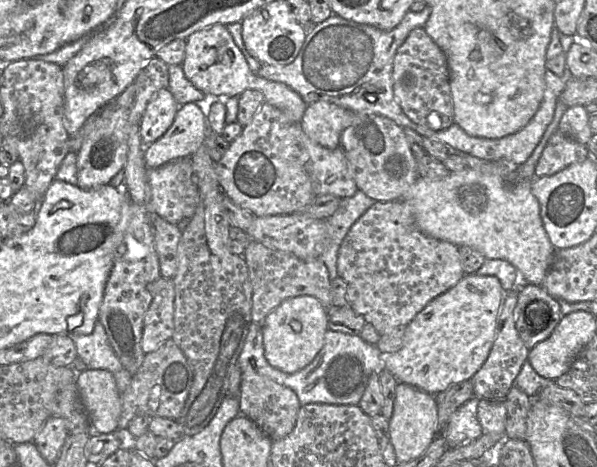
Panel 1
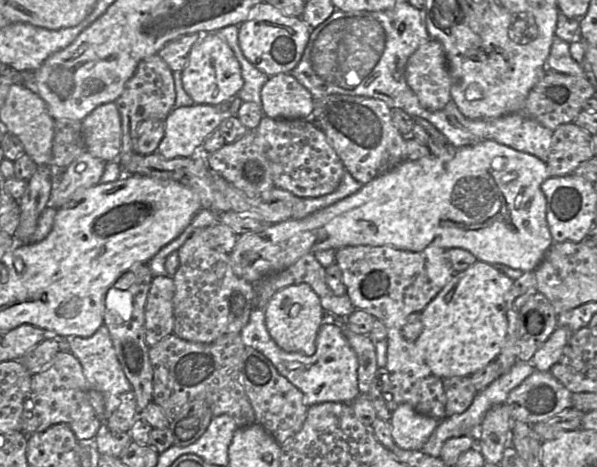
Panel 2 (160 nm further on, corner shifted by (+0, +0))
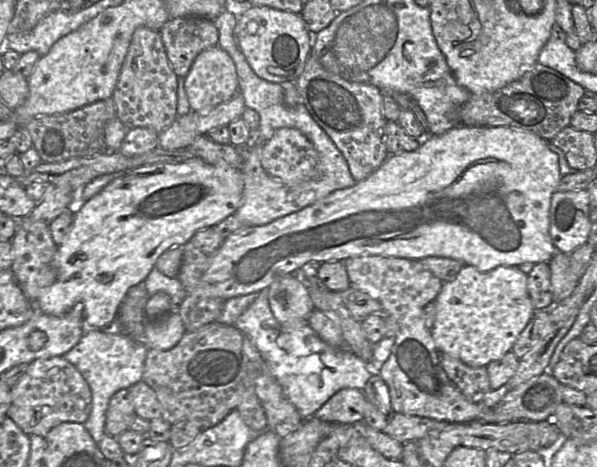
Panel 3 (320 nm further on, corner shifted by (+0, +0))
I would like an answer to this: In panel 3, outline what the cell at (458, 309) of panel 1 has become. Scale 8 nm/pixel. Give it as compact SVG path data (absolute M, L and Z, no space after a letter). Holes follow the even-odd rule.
M465 264L454 280L443 284L435 299L436 316L431 334L441 354L480 368L511 351L535 313L527 281L528 275L518 266L498 266L482 272Z

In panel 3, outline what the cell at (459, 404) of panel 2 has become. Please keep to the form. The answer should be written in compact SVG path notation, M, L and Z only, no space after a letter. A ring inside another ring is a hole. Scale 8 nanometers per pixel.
M441 354L441 364L450 380L471 402L481 402L491 390L487 366L472 368L448 354Z

